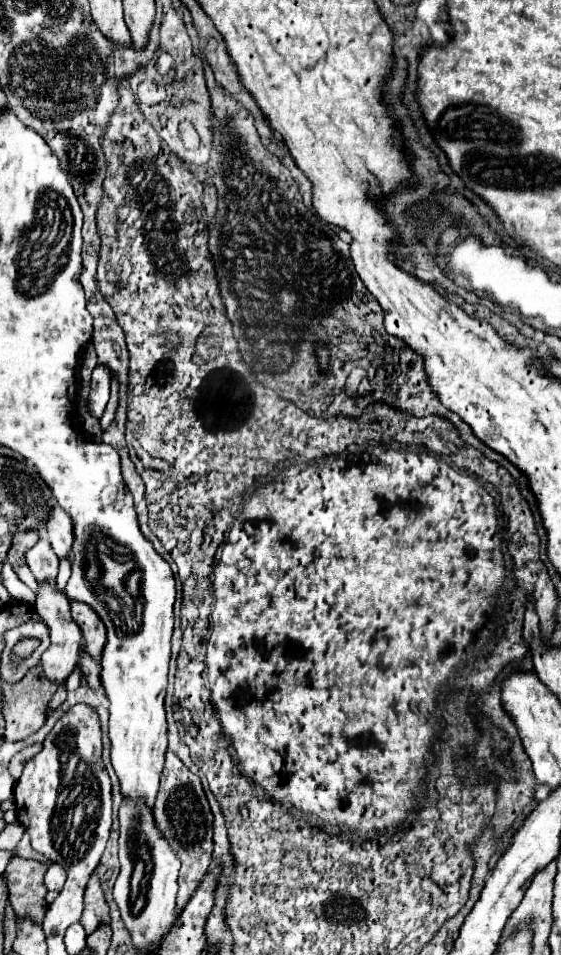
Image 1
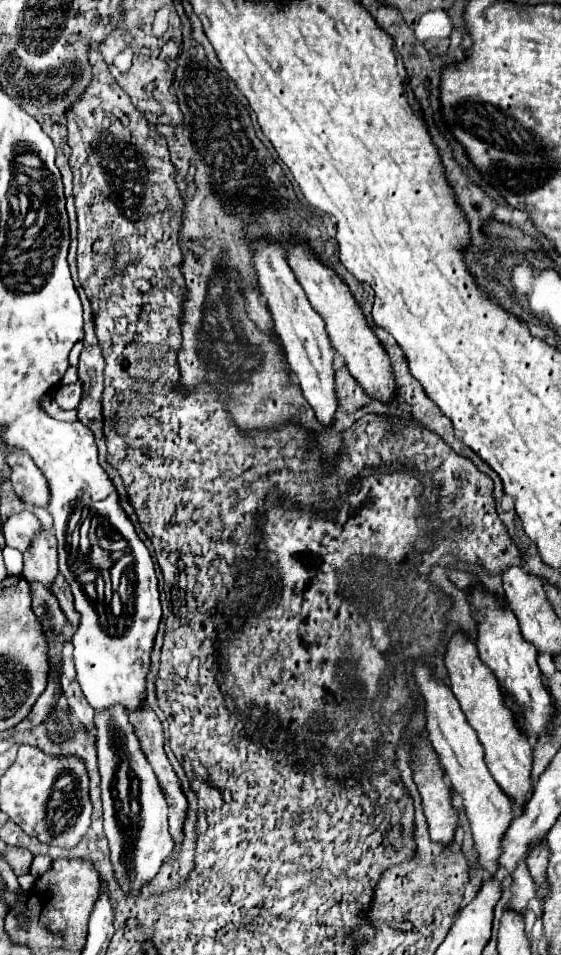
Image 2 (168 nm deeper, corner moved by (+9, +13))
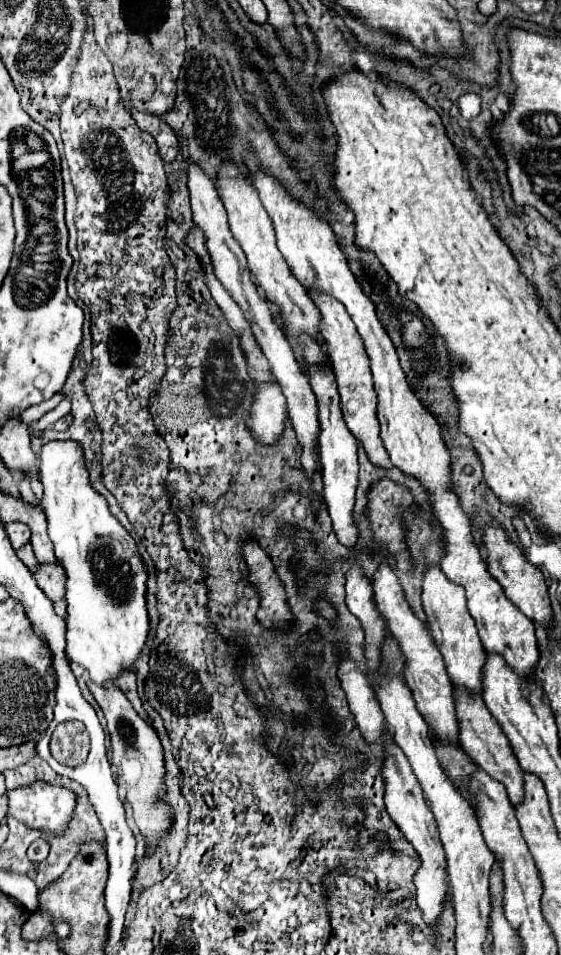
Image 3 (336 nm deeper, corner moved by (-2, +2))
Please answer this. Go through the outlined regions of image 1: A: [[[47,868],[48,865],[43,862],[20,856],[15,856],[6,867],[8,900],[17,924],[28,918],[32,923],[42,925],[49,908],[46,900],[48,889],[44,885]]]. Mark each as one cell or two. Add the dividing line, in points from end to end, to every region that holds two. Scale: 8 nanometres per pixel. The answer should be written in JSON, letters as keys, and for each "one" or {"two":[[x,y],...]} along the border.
{"A":"one"}

